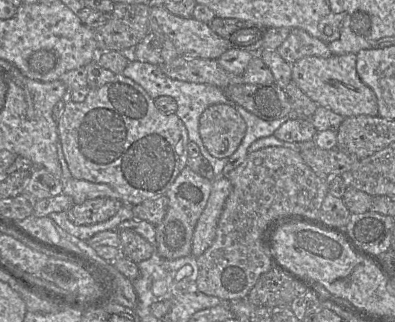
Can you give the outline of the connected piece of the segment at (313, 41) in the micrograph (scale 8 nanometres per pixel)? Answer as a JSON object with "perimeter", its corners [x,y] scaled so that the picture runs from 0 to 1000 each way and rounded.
{"perimeter":[[[759,87],[739,90],[729,118],[699,158],[737,202],[767,177],[841,171],[825,134]]]}

